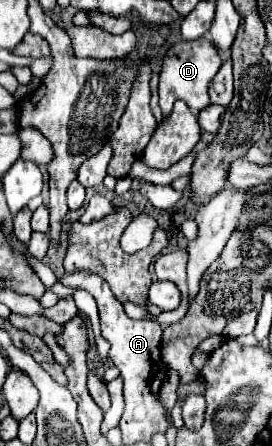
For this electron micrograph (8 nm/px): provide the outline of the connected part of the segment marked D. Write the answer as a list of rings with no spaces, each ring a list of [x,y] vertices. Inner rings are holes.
[[[198,38],[198,40],[192,40],[192,42],[182,40],[182,42],[174,44],[166,52],[162,72],[160,72],[160,108],[162,108],[162,116],[170,116],[172,104],[176,100],[184,100],[194,114],[200,114],[204,108],[208,108],[210,106],[208,84],[216,76],[220,66],[222,66],[220,52],[214,48],[214,44],[208,38]]]

